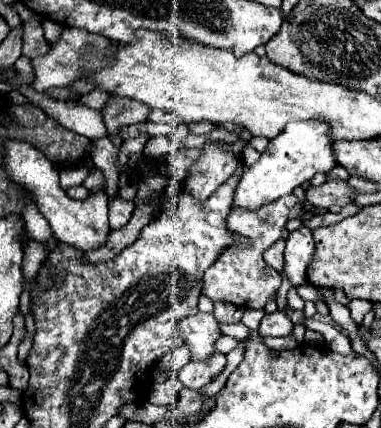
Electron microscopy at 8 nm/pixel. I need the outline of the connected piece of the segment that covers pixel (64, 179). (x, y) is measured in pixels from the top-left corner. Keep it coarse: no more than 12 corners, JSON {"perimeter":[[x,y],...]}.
{"perimeter":[[61,169],[61,187],[81,185],[89,169]]}

